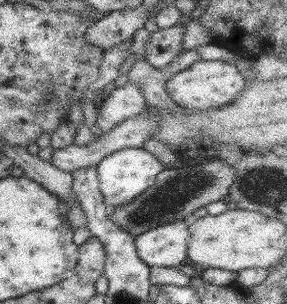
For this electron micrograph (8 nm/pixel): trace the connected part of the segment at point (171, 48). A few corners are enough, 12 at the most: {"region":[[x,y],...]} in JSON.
{"region":[[187,25],[157,29],[146,61],[165,70],[183,51]]}

